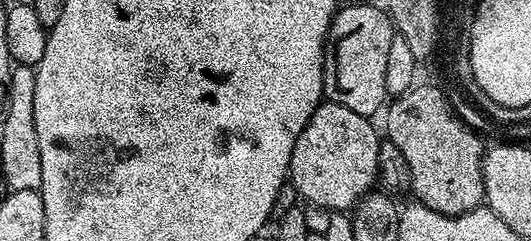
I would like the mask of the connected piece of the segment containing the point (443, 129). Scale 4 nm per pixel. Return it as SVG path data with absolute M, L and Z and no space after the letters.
M416 83L387 106L387 113L387 140L392 141L394 147L398 147L398 151L402 151L406 164L410 167L410 179L412 180L410 193L417 202L425 205L430 211L452 217L469 212L484 201L484 155L486 145L483 145L482 142L484 141L479 132L468 128L456 116L456 112L452 109L443 88L435 89L432 85Z

